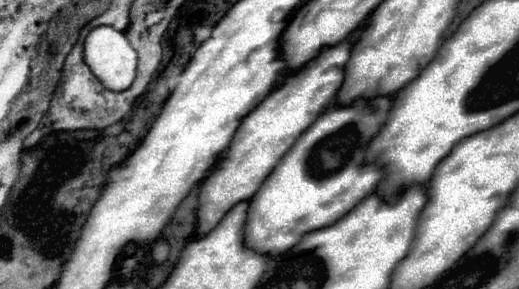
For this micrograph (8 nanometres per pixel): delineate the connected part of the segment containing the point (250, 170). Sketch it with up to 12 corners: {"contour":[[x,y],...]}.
{"contour":[[350,41],[286,75],[200,187],[196,239],[332,105]]}

